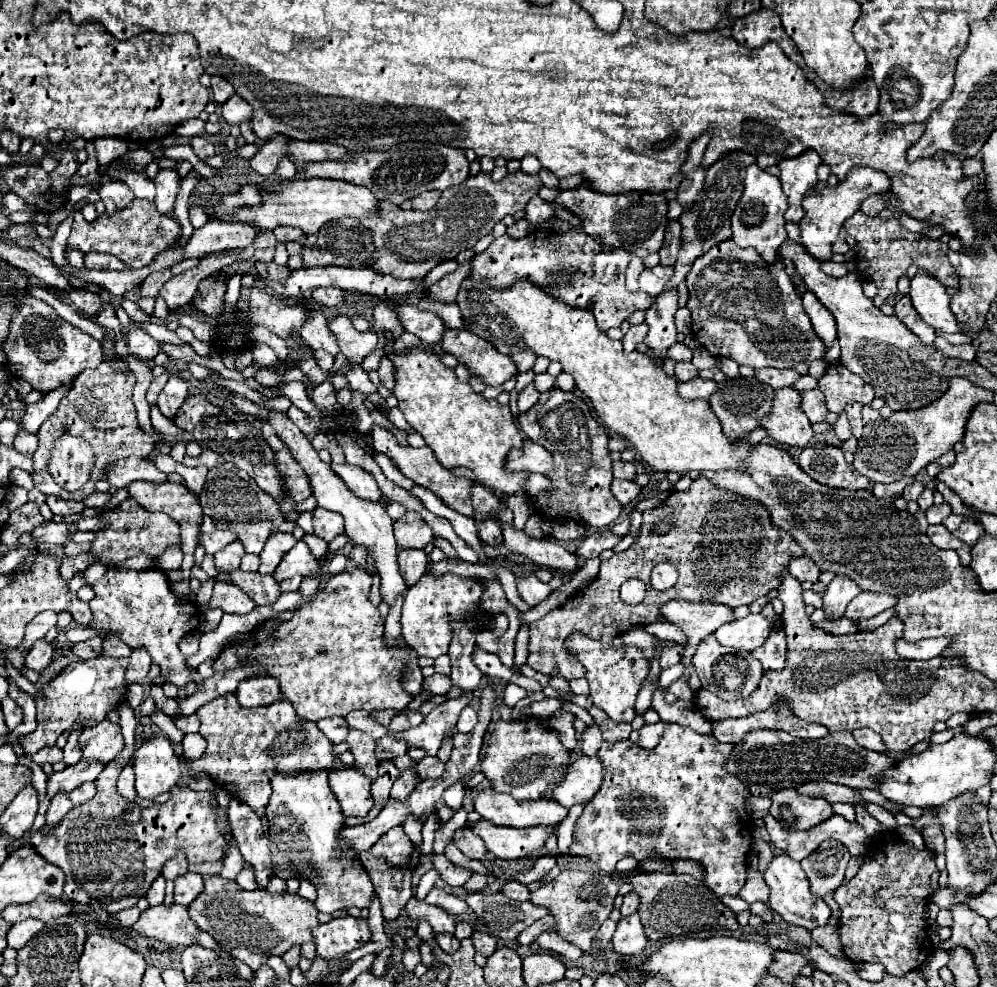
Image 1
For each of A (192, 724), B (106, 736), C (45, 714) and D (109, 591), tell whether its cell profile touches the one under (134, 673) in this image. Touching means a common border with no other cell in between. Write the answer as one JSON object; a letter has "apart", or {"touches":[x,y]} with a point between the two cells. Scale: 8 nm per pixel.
{"A":"apart","B":"apart","C":{"touches":[124,672]},"D":{"touches":[146,652]}}

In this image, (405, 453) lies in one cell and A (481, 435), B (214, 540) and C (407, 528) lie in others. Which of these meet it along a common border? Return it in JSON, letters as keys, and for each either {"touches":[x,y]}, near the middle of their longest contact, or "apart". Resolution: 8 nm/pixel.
{"A":{"touches":[436,457]},"B":"apart","C":"apart"}

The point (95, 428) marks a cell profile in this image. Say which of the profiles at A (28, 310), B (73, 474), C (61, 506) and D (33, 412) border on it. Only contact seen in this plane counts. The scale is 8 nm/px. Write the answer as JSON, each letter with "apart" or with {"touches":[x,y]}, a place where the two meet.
{"A":{"touches":[86,369]},"B":{"touches":[50,454]},"C":{"touches":[63,498]},"D":{"touches":[58,406]}}

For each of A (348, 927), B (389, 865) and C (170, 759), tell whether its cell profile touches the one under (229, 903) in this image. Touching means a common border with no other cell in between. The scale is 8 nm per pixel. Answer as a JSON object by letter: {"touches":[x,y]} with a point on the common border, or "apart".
{"A":{"touches":[311,932]},"B":"apart","C":"apart"}

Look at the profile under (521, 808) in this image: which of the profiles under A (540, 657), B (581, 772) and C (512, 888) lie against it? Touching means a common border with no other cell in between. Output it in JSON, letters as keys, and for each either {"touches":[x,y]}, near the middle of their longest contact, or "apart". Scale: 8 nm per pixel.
{"A":"apart","B":{"touches":[561,804]},"C":"apart"}

